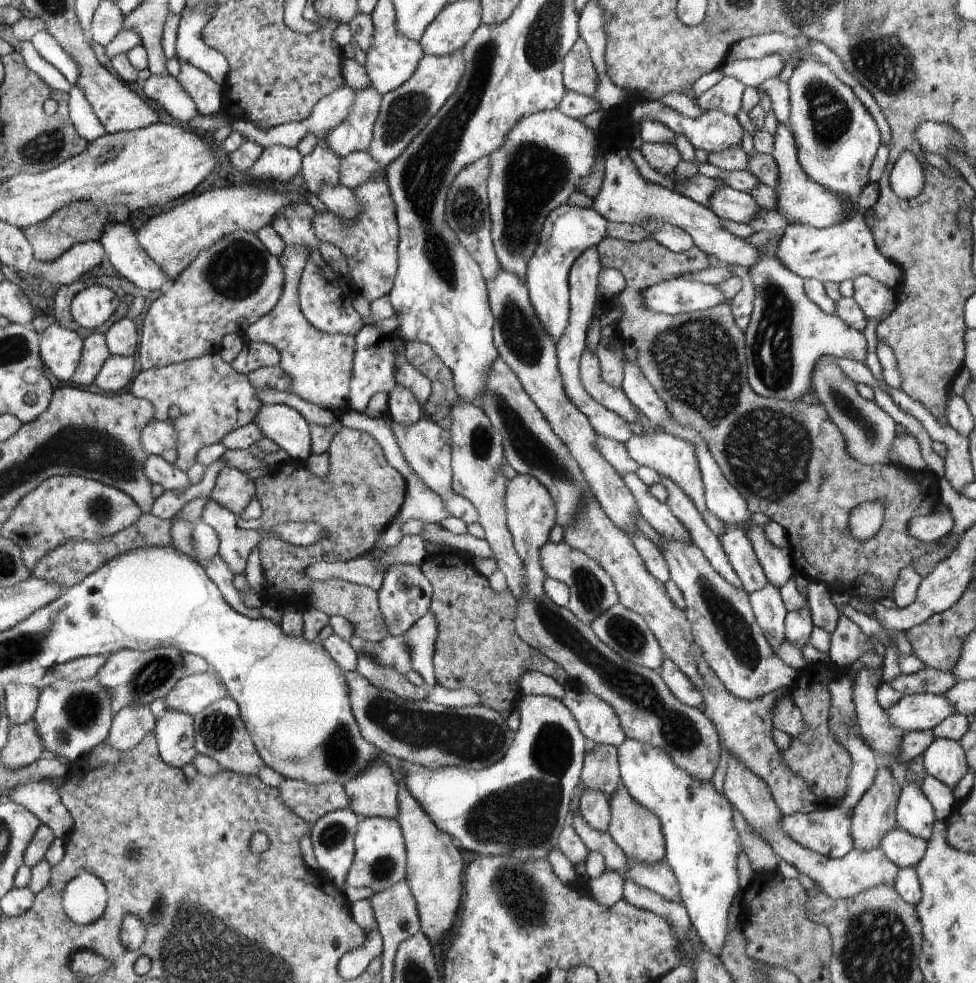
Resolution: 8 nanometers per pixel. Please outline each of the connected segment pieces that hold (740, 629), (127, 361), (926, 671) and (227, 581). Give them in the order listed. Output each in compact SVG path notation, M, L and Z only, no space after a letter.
M660 539L665 543L661 554L668 564L671 584L685 600L684 612L691 627L692 641L722 685L733 696L748 701L779 689L791 690L799 673L783 664L767 643L756 623L749 594L717 574L698 546Z
M110 356L96 376L95 387L104 392L116 393L130 385L134 376L132 357Z
M925 667L910 675L896 676L890 680L890 687L902 695L918 695L921 693L931 693L932 695L944 695L953 685L957 683L951 672L936 671Z
M219 558L205 559L205 564L201 565L206 575L216 584L222 597L233 607L240 615L248 616L250 619L261 619L260 609L248 609L241 600L239 592L233 586L232 572L225 566L225 563Z

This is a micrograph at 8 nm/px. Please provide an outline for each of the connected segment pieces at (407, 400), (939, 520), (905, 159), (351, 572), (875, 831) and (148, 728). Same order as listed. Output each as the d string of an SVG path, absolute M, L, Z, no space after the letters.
M402 386L395 387L395 390L388 398L389 416L403 428L414 427L422 418L421 407L416 398Z
M940 509L924 518L914 518L908 525L908 533L924 543L935 542L948 535L954 527L950 509Z
M905 151L895 163L889 182L900 199L912 199L923 190L923 171L915 157Z
M369 555L351 561L315 561L305 571L305 576L313 582L341 579L380 591L385 576L385 567L371 560Z
M878 766L875 780L872 786L868 787L862 799L853 811L851 821L851 838L853 846L857 850L876 849L879 847L879 839L883 834L890 831L897 825L896 806L901 787L893 776L893 772L886 767Z
M148 705L124 706L113 716L109 736L104 743L118 751L133 750L147 733L153 732L155 720Z

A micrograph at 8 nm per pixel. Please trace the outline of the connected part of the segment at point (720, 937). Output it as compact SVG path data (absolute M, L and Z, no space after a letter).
M626 738L617 748L619 776L626 791L638 804L648 808L659 819L665 843L665 859L680 888L682 905L686 908L699 940L719 956L729 932L729 911L734 896L742 890L738 885L737 857L741 839L733 824L732 804L716 792L713 784L702 783L678 769L671 759L653 745Z

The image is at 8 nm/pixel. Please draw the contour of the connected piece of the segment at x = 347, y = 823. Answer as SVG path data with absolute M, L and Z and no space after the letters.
M348 808L326 814L311 824L312 828L309 836L314 857L320 870L325 872L325 876L329 878L336 888L340 888L345 884L348 872L352 867L355 856L353 841L359 820L360 817Z

